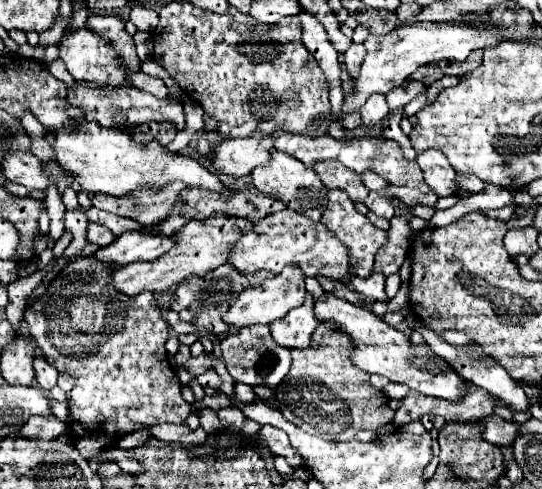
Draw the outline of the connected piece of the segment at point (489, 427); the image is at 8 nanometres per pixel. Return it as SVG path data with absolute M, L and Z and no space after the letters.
M490 415L482 421L486 425L486 431L484 431L484 439L494 443L494 445L500 445L500 447L512 447L514 441L518 439L518 429L520 425L518 423L510 423L498 415Z

